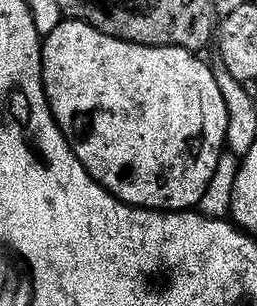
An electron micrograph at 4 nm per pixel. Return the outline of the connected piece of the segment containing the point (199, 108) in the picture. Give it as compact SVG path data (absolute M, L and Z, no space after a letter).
M65 19L44 38L41 47L41 70L47 103L55 115L58 127L63 131L67 143L75 151L79 163L87 167L87 171L112 197L118 197L123 203L134 205L137 209L155 209L166 213L193 211L203 199L203 191L211 184L215 176L215 167L219 167L219 159L226 152L225 136L227 135L227 103L223 103L223 91L219 91L217 74L201 62L202 58L186 49L170 49L152 45L136 45L130 41L120 41L111 35L103 35L95 27L82 21Z

